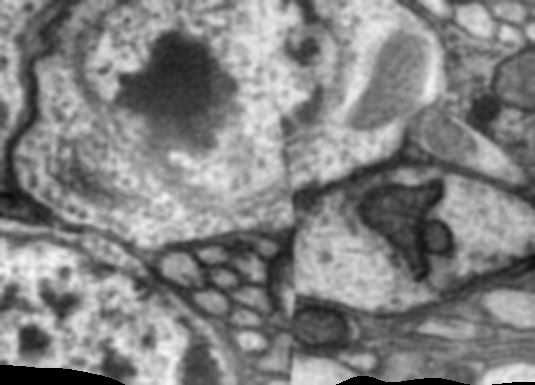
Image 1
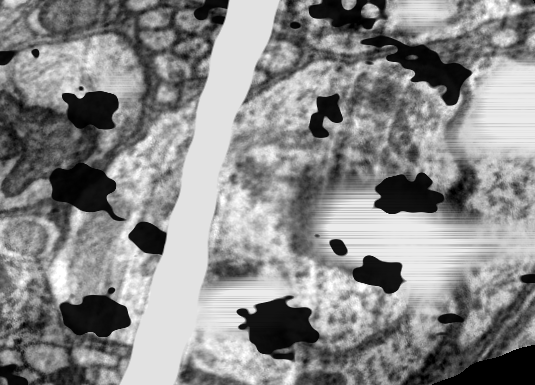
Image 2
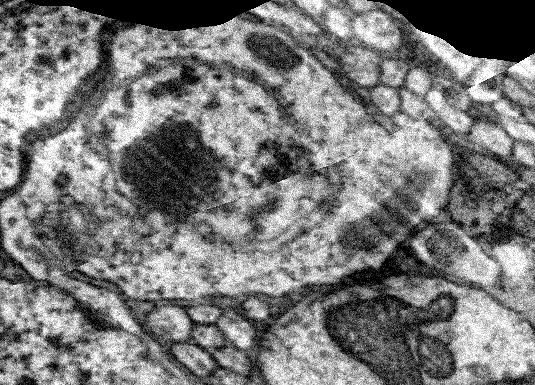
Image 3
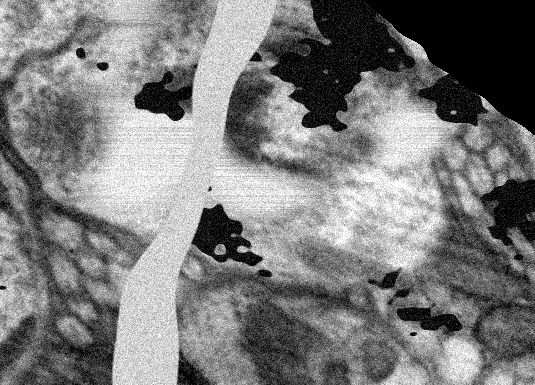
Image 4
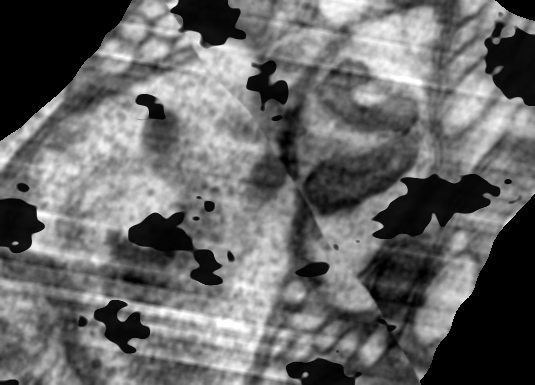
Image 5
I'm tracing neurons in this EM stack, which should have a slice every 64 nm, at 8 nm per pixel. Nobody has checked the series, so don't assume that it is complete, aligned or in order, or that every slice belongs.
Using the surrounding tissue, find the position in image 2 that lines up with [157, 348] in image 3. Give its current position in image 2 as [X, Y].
[281, 28]

